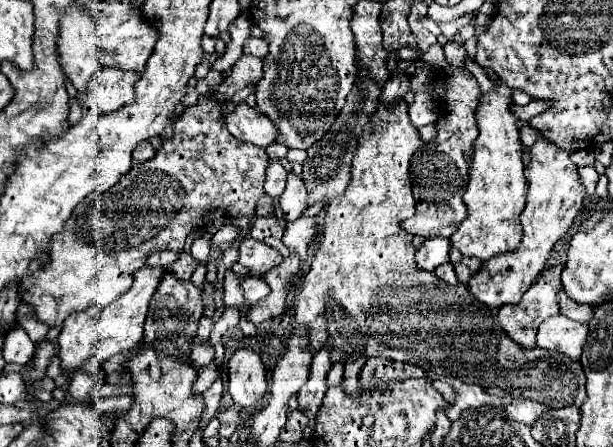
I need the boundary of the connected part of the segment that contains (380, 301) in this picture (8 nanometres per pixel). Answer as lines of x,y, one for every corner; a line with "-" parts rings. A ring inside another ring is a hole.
379,101
375,117
371,117
369,131
359,139
357,153
351,161
351,181
343,195
329,201
325,213
325,227
321,245
303,277
301,293
295,307
295,327
305,325
309,331
309,351
317,353
327,347
331,363
351,361
353,357
387,357
411,365
419,365
435,375
449,375
461,381
477,383
481,387
499,387
511,391
513,397
535,399
547,407
575,405
585,401
585,373
579,361
563,357
563,353
547,353
533,347
523,349
503,331
497,315
485,309
483,303
471,297
465,285
447,285
433,273
415,269
413,235
403,231
399,223
415,213
415,201
409,179
409,159
415,149
425,143
419,141
415,127
407,121
407,103
399,101
387,105

